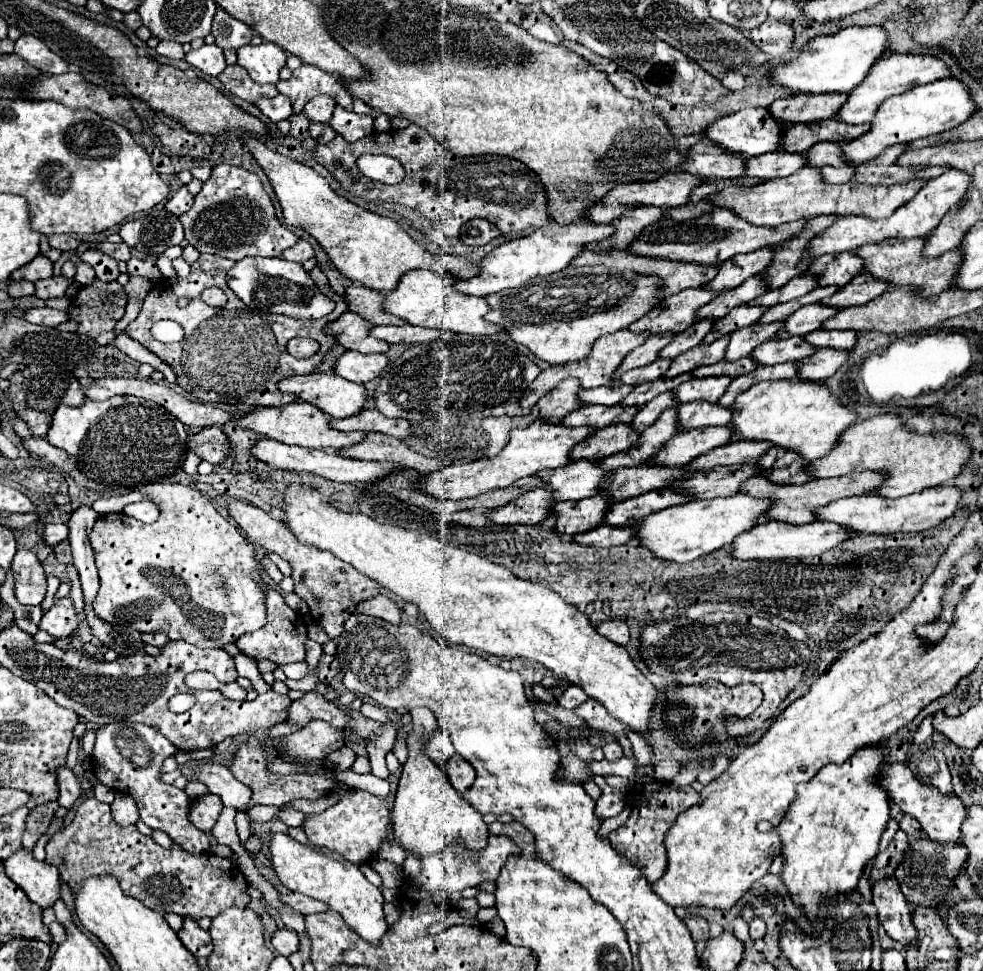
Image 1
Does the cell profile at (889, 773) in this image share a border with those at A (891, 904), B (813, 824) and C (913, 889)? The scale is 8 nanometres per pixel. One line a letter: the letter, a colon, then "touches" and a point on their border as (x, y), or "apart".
A: apart
B: touches (878, 785)
C: touches (942, 843)

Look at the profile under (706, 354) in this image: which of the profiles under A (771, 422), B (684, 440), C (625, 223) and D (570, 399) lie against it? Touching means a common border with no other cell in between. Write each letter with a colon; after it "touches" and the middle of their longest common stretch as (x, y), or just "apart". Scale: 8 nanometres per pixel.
A: apart
B: apart
C: apart
D: apart

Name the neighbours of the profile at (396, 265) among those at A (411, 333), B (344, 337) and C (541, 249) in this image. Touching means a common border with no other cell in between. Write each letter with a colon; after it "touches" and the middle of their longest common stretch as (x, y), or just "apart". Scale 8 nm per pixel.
A: apart
B: apart
C: touches (473, 276)

